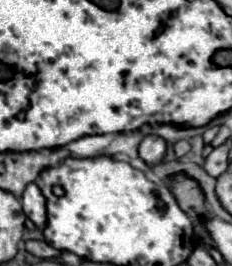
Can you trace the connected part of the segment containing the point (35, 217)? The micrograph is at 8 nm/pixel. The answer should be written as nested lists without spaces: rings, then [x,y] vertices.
[[[31,182],[21,194],[21,200],[23,200],[23,212],[27,214],[27,218],[33,220],[39,230],[43,230],[47,224],[47,210],[45,210],[45,198],[41,190]]]

